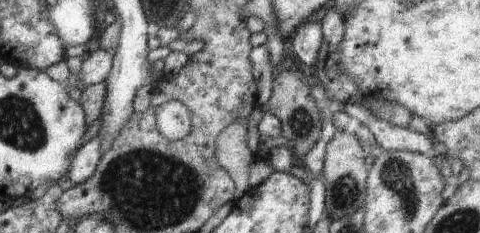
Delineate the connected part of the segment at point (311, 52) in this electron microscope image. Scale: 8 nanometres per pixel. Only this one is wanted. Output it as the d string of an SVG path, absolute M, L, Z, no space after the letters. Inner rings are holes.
M308 22L298 26L292 34L292 50L296 54L299 66L311 71L318 64L318 53L323 39L321 25Z

